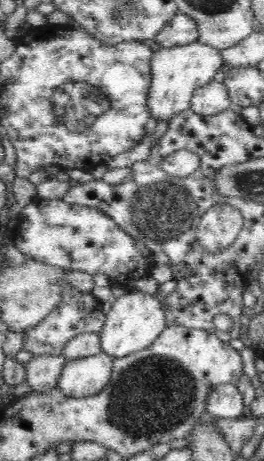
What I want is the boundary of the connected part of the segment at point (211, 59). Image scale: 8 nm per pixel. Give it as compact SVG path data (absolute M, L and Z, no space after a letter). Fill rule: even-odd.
M199 41L187 46L155 49L150 60L151 85L145 102L149 117L157 123L168 123L176 114L189 110L194 91L214 81L222 65L217 49Z

